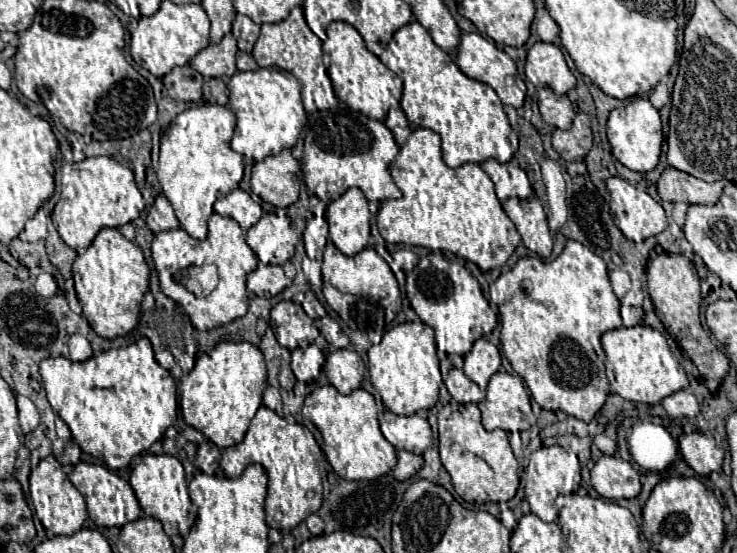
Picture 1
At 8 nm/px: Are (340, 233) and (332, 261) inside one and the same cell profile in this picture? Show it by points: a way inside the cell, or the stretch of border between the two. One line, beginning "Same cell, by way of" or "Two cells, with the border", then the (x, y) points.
Two cells, with the border (329, 239), (333, 241), (333, 244), (335, 244), (335, 246), (343, 254), (345, 254), (345, 256), (355, 256), (355, 254), (362, 252), (368, 246)

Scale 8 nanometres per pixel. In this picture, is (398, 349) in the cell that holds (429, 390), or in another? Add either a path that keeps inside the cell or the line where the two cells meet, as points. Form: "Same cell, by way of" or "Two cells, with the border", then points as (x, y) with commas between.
Same cell, by way of (410, 372)

